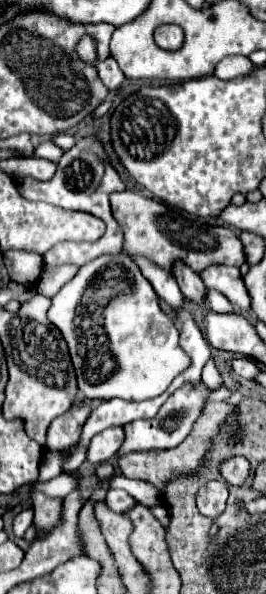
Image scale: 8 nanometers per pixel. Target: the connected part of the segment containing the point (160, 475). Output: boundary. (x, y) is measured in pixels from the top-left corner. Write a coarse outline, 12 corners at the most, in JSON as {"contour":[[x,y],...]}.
{"contour":[[206,402],[190,436],[170,450],[138,450],[118,460],[126,478],[164,490],[202,464],[210,440],[232,414]]}

